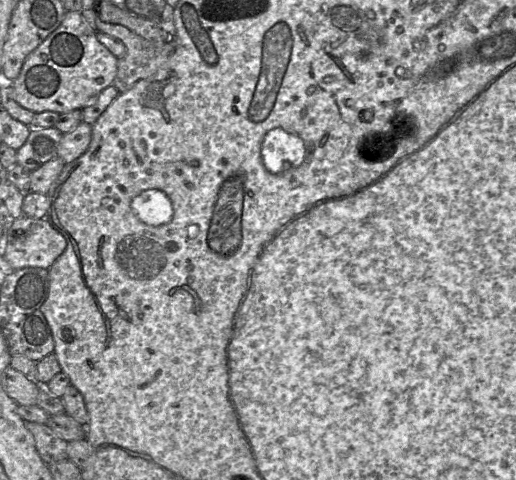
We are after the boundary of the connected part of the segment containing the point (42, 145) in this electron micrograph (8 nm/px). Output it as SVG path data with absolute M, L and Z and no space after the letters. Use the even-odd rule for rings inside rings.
M55 127L31 128L25 144L16 150L17 163L29 171L58 157L62 133Z

